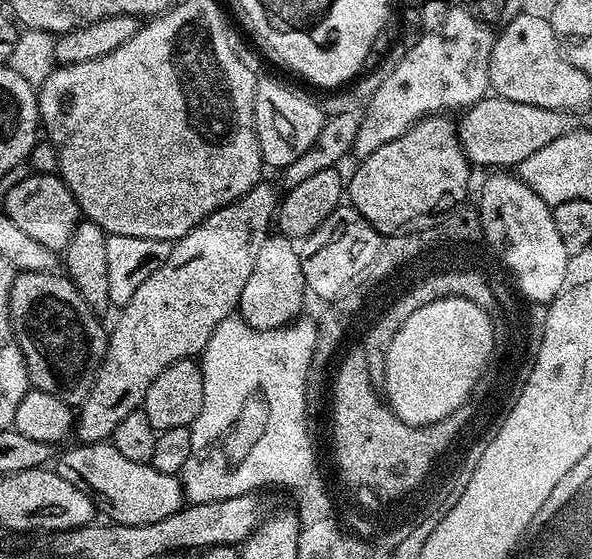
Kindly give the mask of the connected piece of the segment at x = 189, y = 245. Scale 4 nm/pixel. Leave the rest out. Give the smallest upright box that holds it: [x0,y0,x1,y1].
[77,182,280,444]

